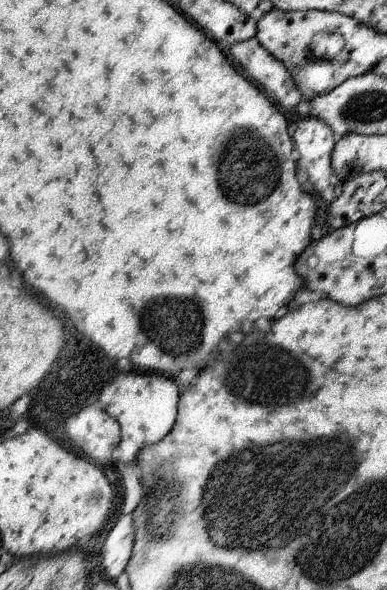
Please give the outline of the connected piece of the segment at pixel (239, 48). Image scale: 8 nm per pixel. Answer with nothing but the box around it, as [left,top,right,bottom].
[227,37,302,108]

